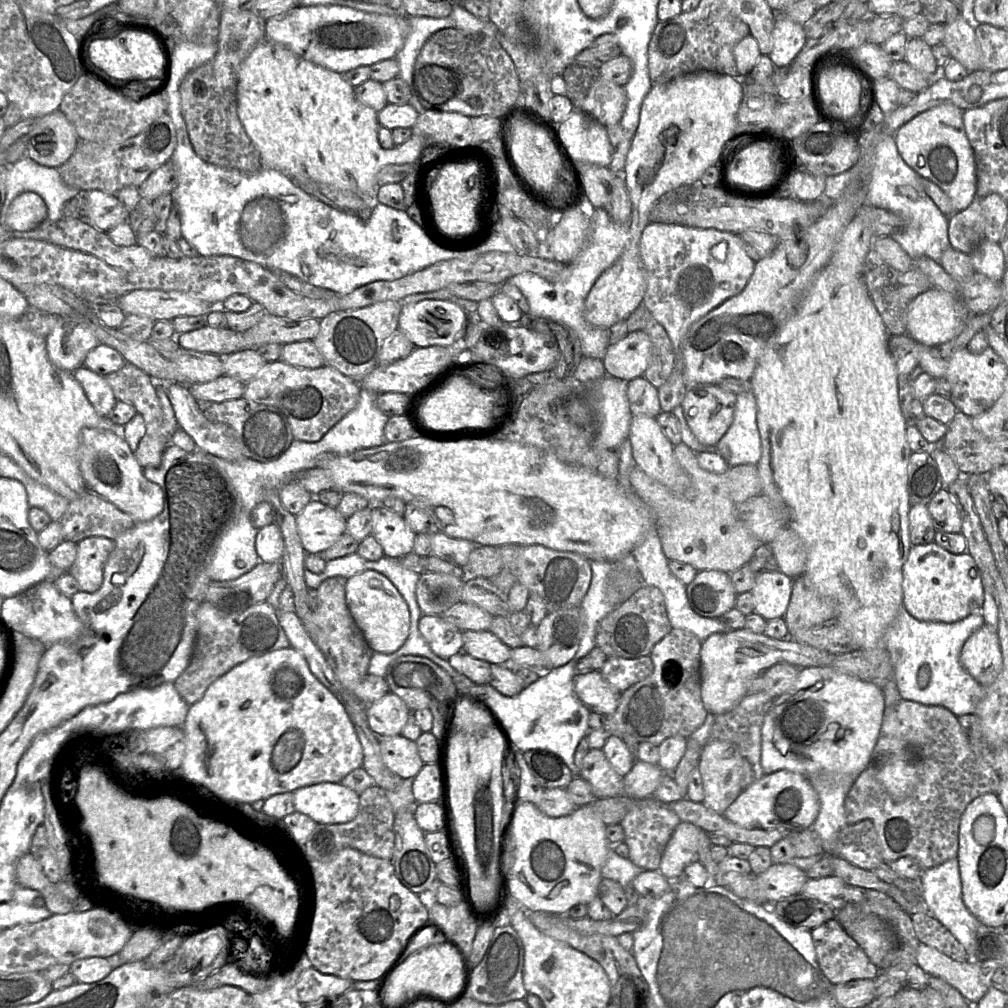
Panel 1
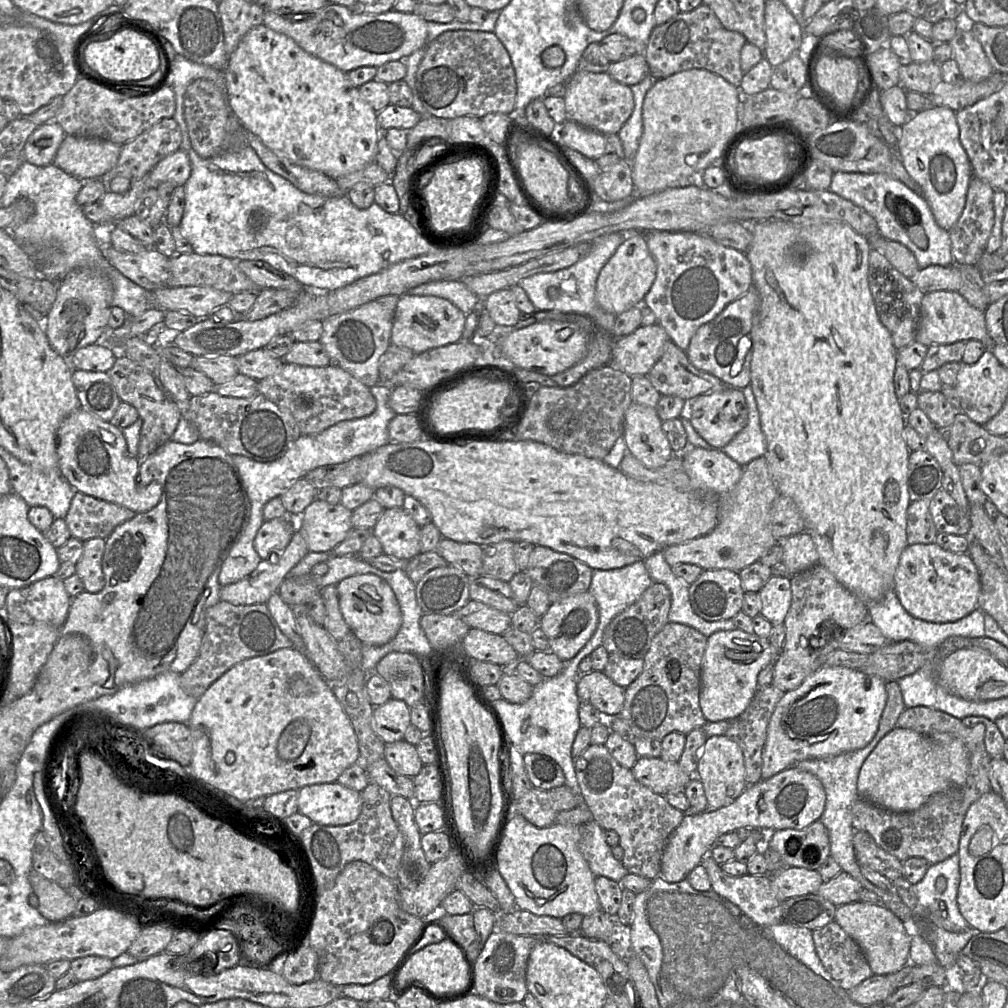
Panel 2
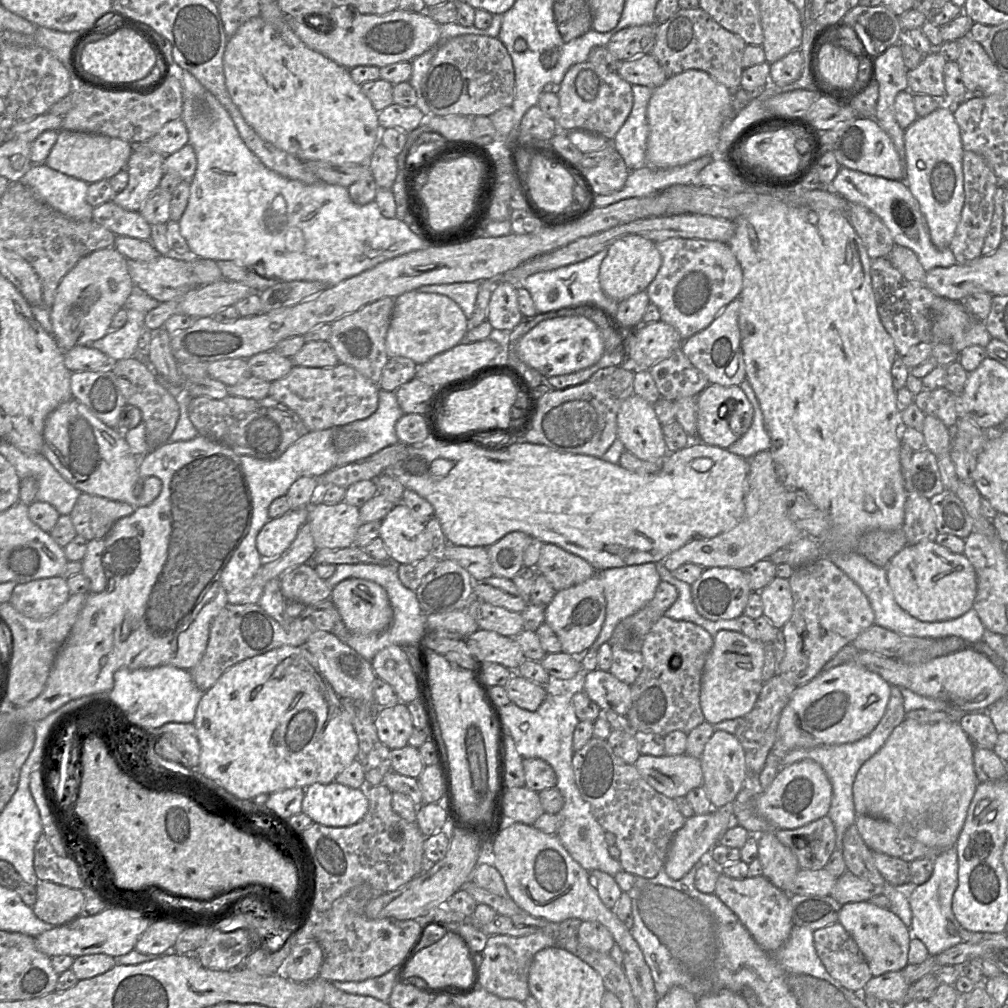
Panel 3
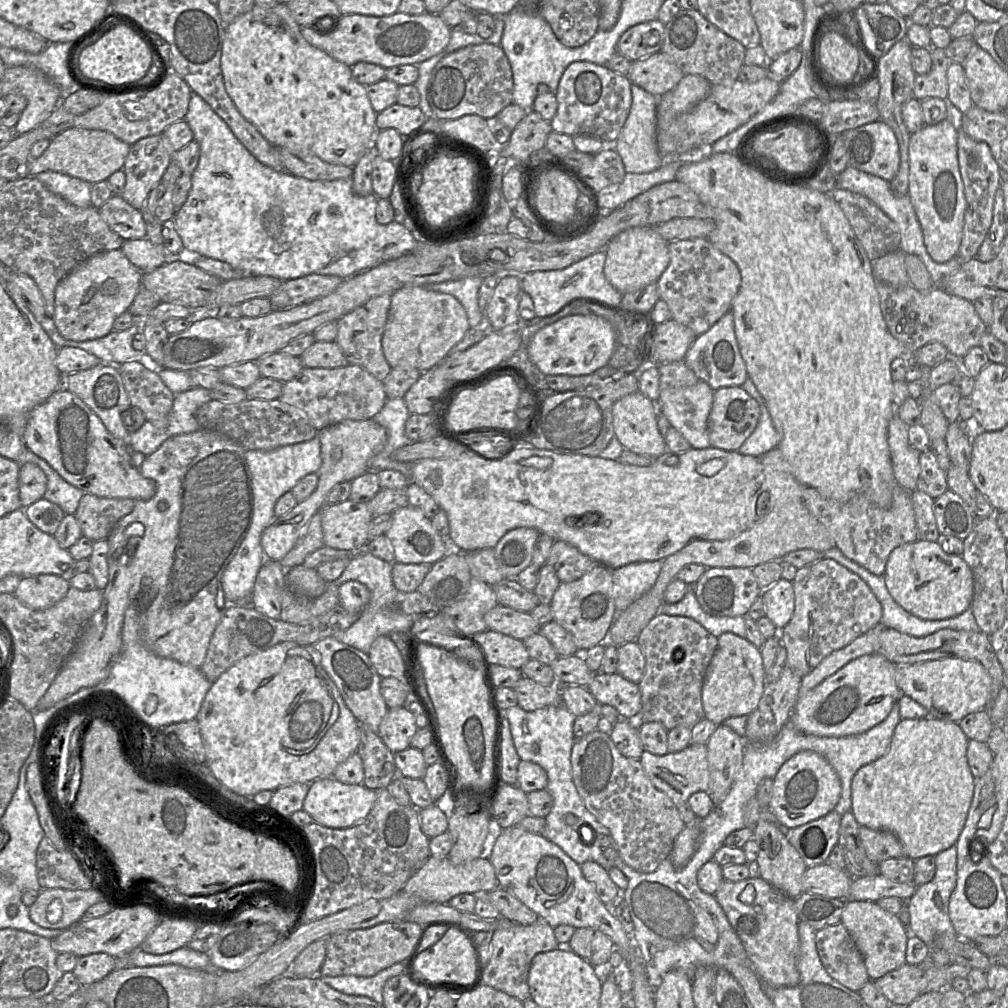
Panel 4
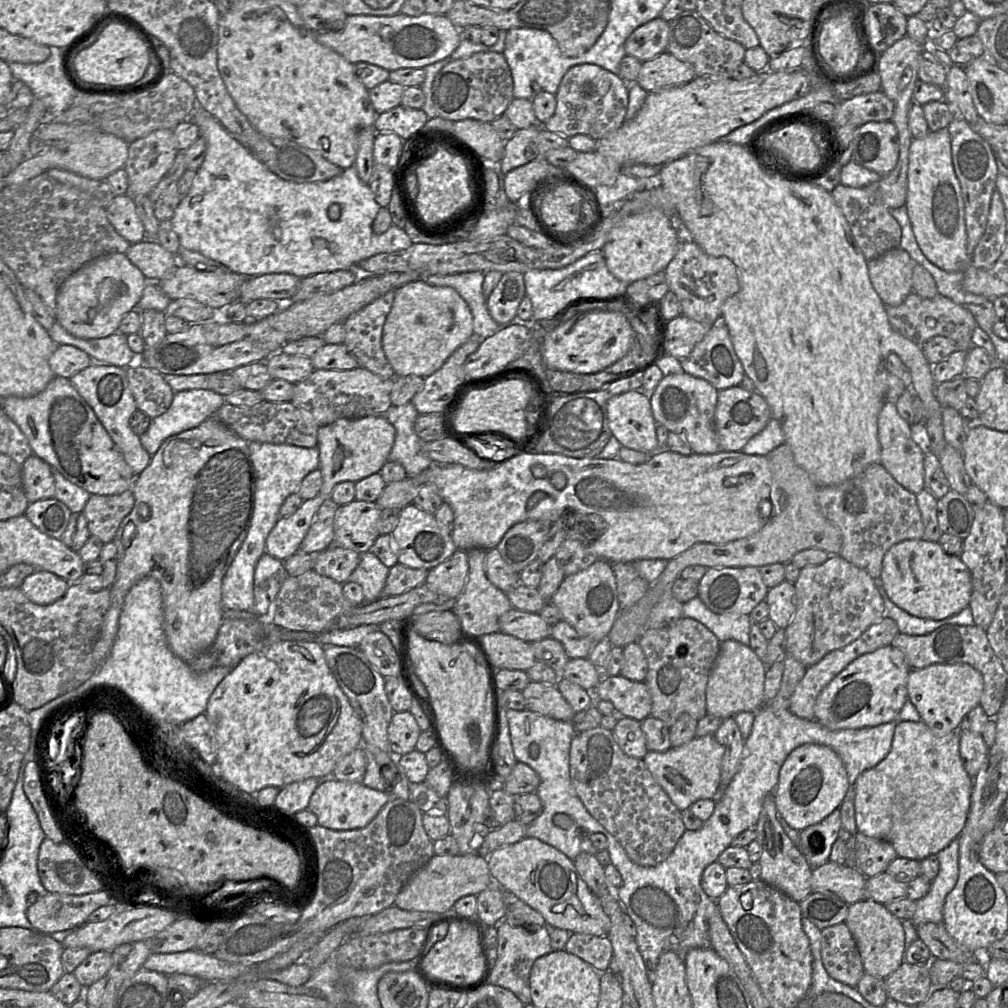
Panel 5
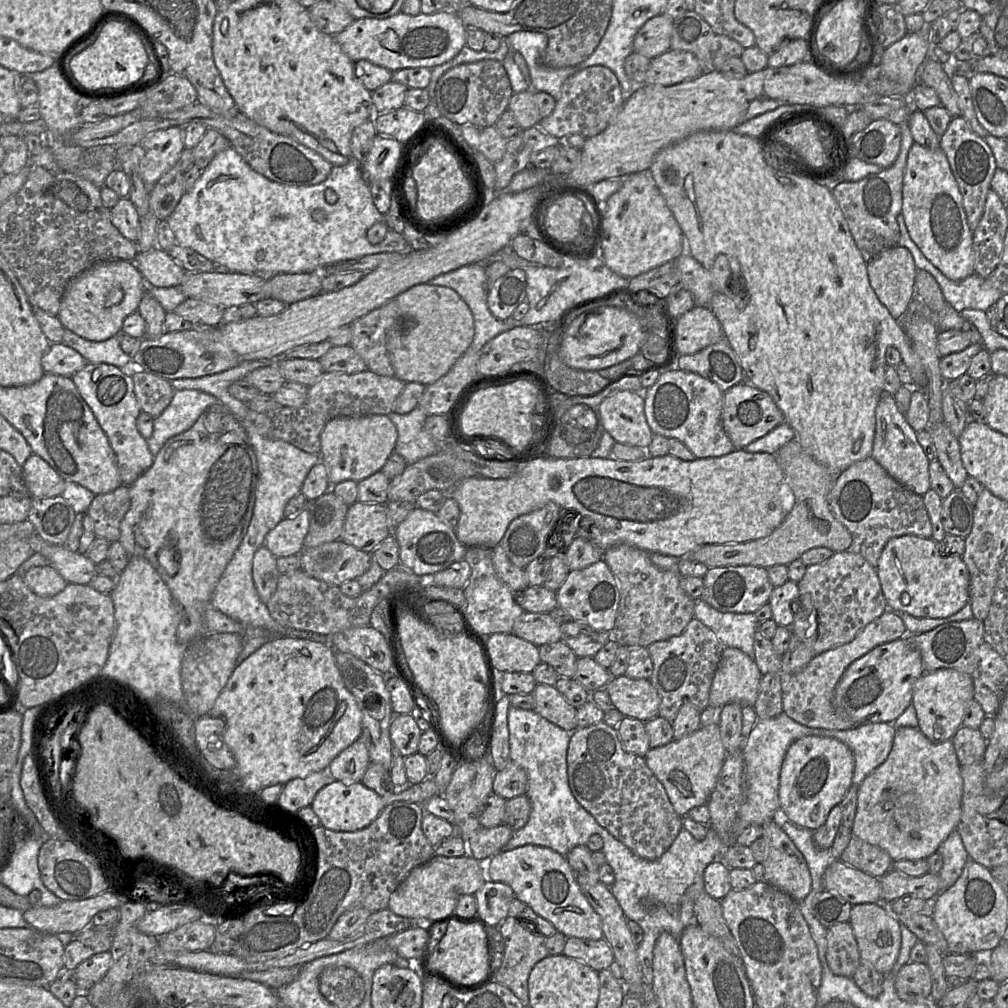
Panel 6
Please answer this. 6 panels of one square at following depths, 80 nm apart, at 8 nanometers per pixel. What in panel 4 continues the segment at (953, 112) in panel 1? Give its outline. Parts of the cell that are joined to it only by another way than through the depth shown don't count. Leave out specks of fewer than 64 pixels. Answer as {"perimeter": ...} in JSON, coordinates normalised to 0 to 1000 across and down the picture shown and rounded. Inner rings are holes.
{"perimeter":[[[942,117],[928,124],[917,124],[902,139],[903,195],[924,256],[938,261],[949,255],[954,238],[958,198],[950,161],[950,127]]]}

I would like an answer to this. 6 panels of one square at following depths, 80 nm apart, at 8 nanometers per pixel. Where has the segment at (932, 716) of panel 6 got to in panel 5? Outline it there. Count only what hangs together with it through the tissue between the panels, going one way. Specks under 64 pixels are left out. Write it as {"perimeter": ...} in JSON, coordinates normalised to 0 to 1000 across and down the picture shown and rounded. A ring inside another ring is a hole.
{"perimeter":[[[958,658],[948,659],[925,659],[916,664],[905,664],[901,674],[901,692],[911,704],[916,715],[925,726],[936,731],[944,725],[951,723],[955,712],[969,699],[976,684],[974,669],[965,661]]]}

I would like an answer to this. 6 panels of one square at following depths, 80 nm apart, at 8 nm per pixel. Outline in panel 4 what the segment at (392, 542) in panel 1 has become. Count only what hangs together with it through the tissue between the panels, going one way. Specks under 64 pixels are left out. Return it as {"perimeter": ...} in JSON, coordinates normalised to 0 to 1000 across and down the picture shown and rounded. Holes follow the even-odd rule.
{"perimeter":[[[402,501],[389,509],[389,519],[382,532],[391,550],[391,558],[395,559],[431,560],[446,547],[443,534],[434,529],[428,515],[424,514],[418,505],[407,501]]]}

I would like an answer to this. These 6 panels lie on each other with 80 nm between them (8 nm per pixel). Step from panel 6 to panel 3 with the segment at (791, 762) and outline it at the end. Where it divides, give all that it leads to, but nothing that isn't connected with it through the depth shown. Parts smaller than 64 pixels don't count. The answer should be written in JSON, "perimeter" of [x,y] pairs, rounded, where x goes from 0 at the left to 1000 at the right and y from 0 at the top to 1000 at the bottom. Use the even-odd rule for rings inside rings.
{"perimeter":[[[798,753],[776,762],[764,780],[749,792],[749,802],[773,822],[789,822],[820,810],[825,794],[825,779],[815,761]]]}

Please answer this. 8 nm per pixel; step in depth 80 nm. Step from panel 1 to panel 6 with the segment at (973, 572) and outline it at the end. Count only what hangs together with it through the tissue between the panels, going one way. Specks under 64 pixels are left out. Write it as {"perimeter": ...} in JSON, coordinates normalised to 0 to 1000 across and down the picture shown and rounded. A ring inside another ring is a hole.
{"perimeter":[[[884,534],[872,554],[870,569],[880,601],[907,612],[938,613],[952,606],[962,594],[962,568],[955,554],[937,549],[926,534]]]}

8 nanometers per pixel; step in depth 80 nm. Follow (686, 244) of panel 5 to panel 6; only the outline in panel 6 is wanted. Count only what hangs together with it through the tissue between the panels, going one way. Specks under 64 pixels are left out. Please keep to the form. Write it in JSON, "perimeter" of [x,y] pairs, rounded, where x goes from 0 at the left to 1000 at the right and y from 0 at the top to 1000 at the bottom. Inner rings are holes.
{"perimeter":[[[676,252],[669,259],[674,274],[673,281],[687,292],[689,304],[703,306],[706,295],[714,290],[724,295],[722,283],[726,270],[720,253],[713,252],[705,267],[698,266],[686,253]]]}

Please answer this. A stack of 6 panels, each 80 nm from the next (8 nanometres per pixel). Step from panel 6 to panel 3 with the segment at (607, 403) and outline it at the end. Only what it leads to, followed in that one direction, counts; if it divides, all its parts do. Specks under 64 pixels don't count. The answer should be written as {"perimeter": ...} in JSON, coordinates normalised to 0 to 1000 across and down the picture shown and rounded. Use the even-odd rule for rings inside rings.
{"perimeter":[[[630,391],[622,395],[613,408],[612,435],[618,439],[619,446],[639,457],[657,456],[664,449],[648,401]]]}

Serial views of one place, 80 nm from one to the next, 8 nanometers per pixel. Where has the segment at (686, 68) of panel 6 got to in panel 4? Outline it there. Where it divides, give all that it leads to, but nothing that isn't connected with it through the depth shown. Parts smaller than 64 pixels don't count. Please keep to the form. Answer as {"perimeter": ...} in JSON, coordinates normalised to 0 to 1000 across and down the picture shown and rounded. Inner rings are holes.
{"perimeter":[[[655,51],[628,61],[622,76],[627,83],[655,96],[668,88],[679,72],[663,55]]]}

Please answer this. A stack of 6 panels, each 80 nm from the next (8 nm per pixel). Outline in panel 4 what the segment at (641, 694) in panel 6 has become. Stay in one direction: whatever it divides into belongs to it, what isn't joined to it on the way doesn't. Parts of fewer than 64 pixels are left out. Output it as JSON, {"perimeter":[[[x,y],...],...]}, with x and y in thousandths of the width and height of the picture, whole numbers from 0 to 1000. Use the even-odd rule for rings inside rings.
{"perimeter":[[[589,669],[587,676],[582,681],[594,699],[609,701],[617,713],[631,714],[637,702],[636,687],[630,679],[616,670]]]}

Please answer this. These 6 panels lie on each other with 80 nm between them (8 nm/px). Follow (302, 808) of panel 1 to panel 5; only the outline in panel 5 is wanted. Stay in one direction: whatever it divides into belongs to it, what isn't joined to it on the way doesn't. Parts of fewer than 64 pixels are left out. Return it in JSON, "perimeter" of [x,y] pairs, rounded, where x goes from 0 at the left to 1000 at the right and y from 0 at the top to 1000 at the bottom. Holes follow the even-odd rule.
{"perimeter":[[[317,774],[316,779],[311,786],[305,803],[309,805],[314,812],[315,818],[328,823],[350,823],[363,820],[369,813],[374,809],[377,803],[387,794],[397,793],[391,792],[386,786],[378,786],[363,781],[359,776],[342,776],[336,774]]]}

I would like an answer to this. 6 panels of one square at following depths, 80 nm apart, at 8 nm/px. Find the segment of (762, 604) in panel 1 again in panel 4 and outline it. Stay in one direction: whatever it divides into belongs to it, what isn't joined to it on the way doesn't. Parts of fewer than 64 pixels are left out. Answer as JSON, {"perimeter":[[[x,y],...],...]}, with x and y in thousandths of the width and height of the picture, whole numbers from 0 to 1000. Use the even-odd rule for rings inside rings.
{"perimeter":[[[775,573],[756,587],[759,598],[759,611],[776,625],[785,615],[789,605],[789,588],[787,578]]]}

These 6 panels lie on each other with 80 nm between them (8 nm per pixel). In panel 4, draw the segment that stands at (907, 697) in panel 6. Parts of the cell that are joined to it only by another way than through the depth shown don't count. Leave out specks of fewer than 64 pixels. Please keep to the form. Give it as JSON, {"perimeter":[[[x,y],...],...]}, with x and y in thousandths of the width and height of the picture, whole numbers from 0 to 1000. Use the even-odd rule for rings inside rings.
{"perimeter":[[[873,648],[849,653],[819,673],[800,690],[793,692],[783,714],[794,726],[811,730],[833,731],[859,726],[877,715],[895,690],[888,673],[888,662],[889,658]]]}

